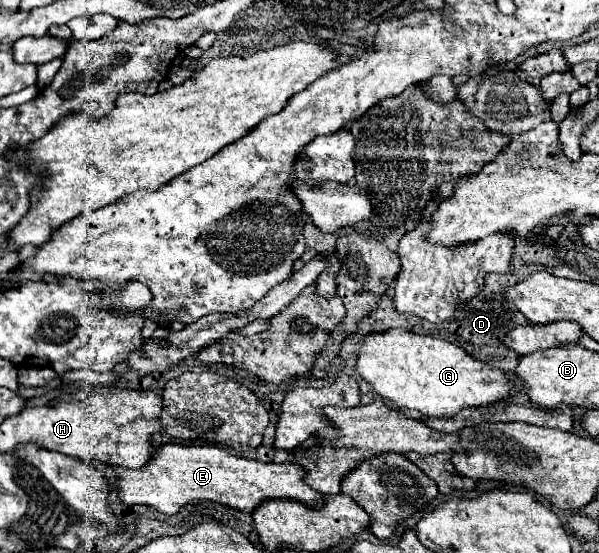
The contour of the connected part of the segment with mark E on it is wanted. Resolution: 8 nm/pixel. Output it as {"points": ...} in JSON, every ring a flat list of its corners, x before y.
{"points":[[162,444,144,468,114,468,114,472,118,474,118,496,124,504,144,504,168,516,178,514,184,506,198,500,218,502,246,514,252,514,262,502,274,498,296,500,312,508,324,506,324,496,304,482,306,472,302,466,294,462,266,464,260,460,246,460,208,444]]}

